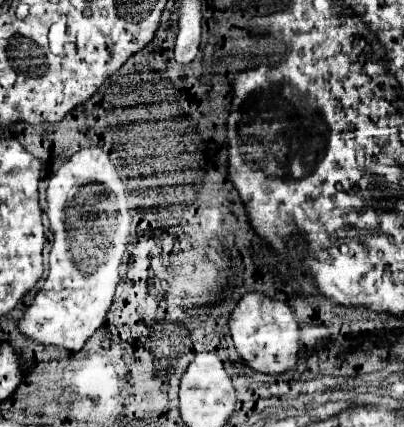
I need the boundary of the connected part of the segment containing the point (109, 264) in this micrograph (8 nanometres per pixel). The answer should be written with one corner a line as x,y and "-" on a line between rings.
91,147
75,153
51,177
47,187
47,203
47,217
55,235
55,243
49,253
49,275
43,291
35,295
35,299
19,319
17,327
21,335
31,339
33,343
55,345
67,351
81,351
87,339
105,323
105,315
113,301
113,291
119,283
121,257
127,249
127,235
131,225
129,221
123,221
123,217
129,215
127,193
123,189
123,181
117,177
117,171
109,161
109,155
99,147

